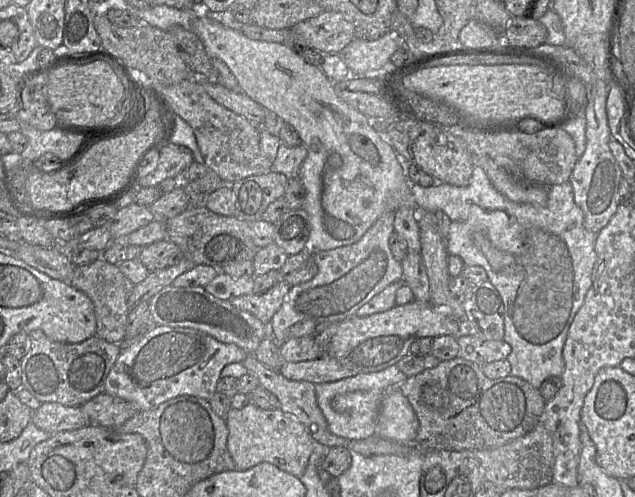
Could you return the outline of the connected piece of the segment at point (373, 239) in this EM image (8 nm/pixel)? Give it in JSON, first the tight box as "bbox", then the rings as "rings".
{"bbox":[270,212,403,345],"rings":[[[386,212],[355,244],[313,254],[318,266],[318,273],[310,281],[291,286],[282,306],[270,321],[271,331],[278,345],[283,344],[287,338],[289,328],[295,323],[304,320],[311,320],[316,324],[340,323],[345,319],[353,317],[360,307],[383,291],[387,286],[394,282],[403,281],[401,263],[395,259],[389,246],[389,238],[395,233],[393,221],[394,213]]]}

